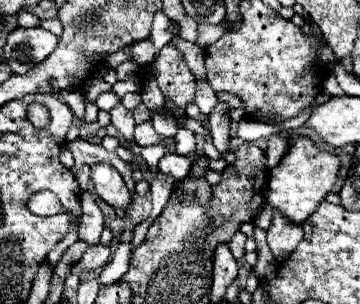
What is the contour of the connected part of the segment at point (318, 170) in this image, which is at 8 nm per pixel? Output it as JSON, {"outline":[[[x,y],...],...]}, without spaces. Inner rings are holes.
{"outline":[[[292,136],[290,148],[282,156],[282,162],[270,170],[268,182],[268,204],[276,206],[282,214],[286,214],[292,222],[302,224],[324,200],[324,196],[332,190],[338,180],[340,158],[332,152],[320,148],[308,136]]]}

